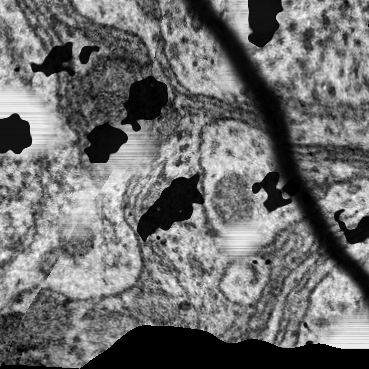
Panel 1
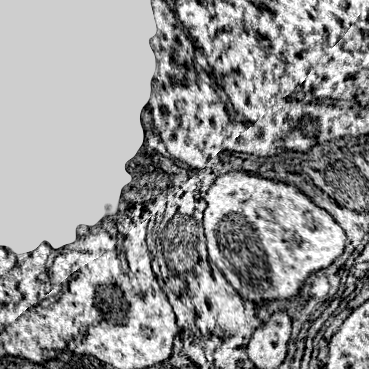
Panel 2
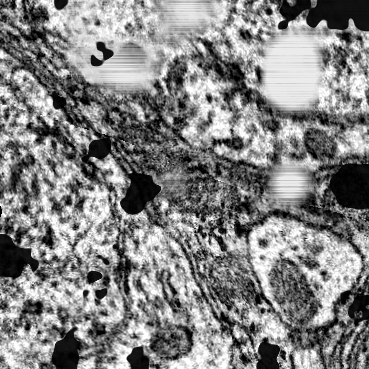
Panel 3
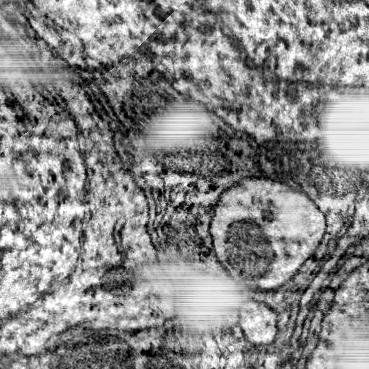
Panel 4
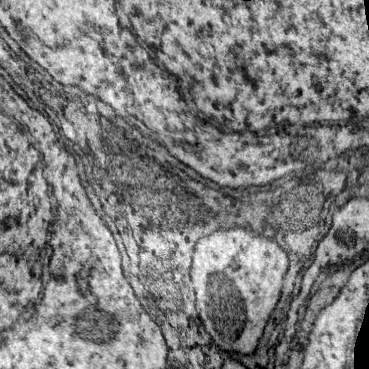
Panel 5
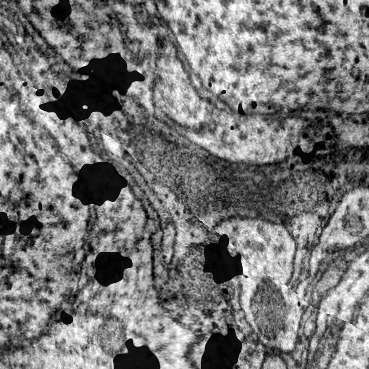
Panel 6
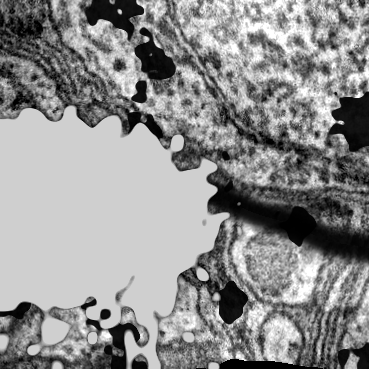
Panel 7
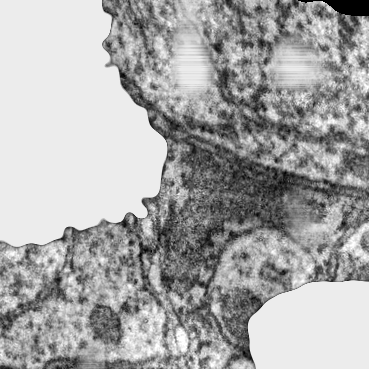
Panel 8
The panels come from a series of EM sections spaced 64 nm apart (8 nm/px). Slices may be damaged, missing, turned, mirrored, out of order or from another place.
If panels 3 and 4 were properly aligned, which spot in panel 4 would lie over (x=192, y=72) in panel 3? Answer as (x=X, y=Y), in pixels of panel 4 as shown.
(x=204, y=35)

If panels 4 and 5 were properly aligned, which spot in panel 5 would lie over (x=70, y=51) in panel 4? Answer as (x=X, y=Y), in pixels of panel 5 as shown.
(x=54, y=65)

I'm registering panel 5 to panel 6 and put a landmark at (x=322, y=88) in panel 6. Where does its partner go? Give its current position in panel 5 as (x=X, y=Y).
(x=303, y=100)

